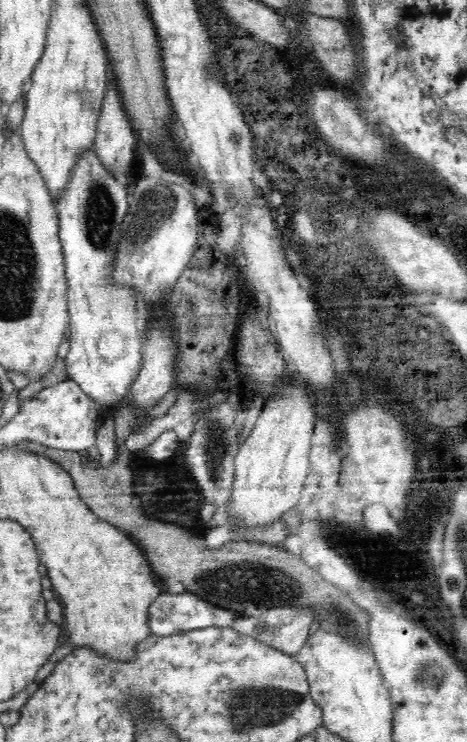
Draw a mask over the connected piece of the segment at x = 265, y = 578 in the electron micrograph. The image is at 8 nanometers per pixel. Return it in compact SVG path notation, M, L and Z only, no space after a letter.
M130 396L121 402L120 408L114 414L114 431L116 432L116 458L107 467L95 467L86 464L82 459L82 454L74 451L65 451L50 448L31 440L20 440L10 447L16 451L26 453L36 453L38 456L45 456L58 463L64 471L72 477L74 486L81 496L81 499L96 513L101 519L118 528L120 532L129 536L142 549L143 555L147 558L153 571L160 574L168 581L180 581L188 593L198 595L202 600L219 606L223 609L233 610L242 615L246 606L254 604L259 610L266 610L278 607L296 607L312 613L312 623L321 624L316 631L336 632L345 642L364 643L371 647L369 642L369 622L370 617L365 608L355 603L353 598L342 588L328 582L316 569L308 566L303 558L298 554L286 552L282 546L272 546L256 541L230 541L220 546L220 548L210 548L205 540L196 538L196 535L182 530L179 525L169 522L150 519L145 516L137 496L134 496L134 486L132 486L132 452L126 447L126 438L131 433L134 423L133 415L130 413Z

